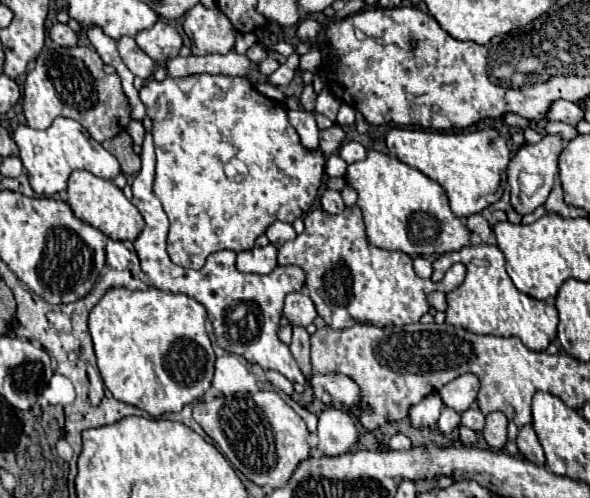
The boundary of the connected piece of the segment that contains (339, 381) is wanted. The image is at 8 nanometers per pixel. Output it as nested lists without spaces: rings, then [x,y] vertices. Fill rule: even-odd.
[[[146,132],[144,144],[142,144],[142,170],[132,182],[132,192],[134,192],[134,206],[140,210],[144,216],[144,230],[134,242],[136,254],[142,264],[142,274],[140,278],[148,286],[156,286],[162,290],[172,290],[172,292],[182,292],[190,294],[198,302],[202,302],[208,310],[208,318],[214,326],[214,334],[218,344],[232,354],[244,356],[252,364],[260,364],[264,370],[276,370],[282,376],[286,376],[290,382],[300,382],[302,386],[310,388],[322,388],[332,396],[332,404],[342,406],[342,408],[362,408],[366,406],[362,400],[360,386],[344,376],[344,374],[312,374],[308,378],[296,364],[288,344],[280,342],[276,336],[278,322],[282,318],[282,308],[284,308],[284,296],[288,292],[298,292],[304,286],[304,272],[298,266],[278,266],[270,274],[244,274],[236,268],[236,252],[232,250],[220,250],[214,252],[206,258],[204,268],[192,270],[192,268],[182,268],[174,264],[166,252],[166,234],[168,234],[168,216],[162,210],[162,204],[152,192],[152,182],[154,182],[154,144],[152,144],[152,134]]]

